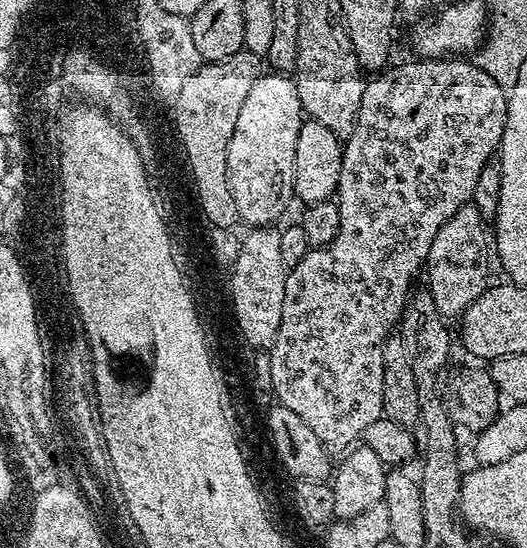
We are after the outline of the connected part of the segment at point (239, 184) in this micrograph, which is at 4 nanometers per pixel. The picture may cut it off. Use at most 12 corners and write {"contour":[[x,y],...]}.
{"contour":[[260,73],[229,140],[251,228],[293,202],[305,121],[294,77]]}

